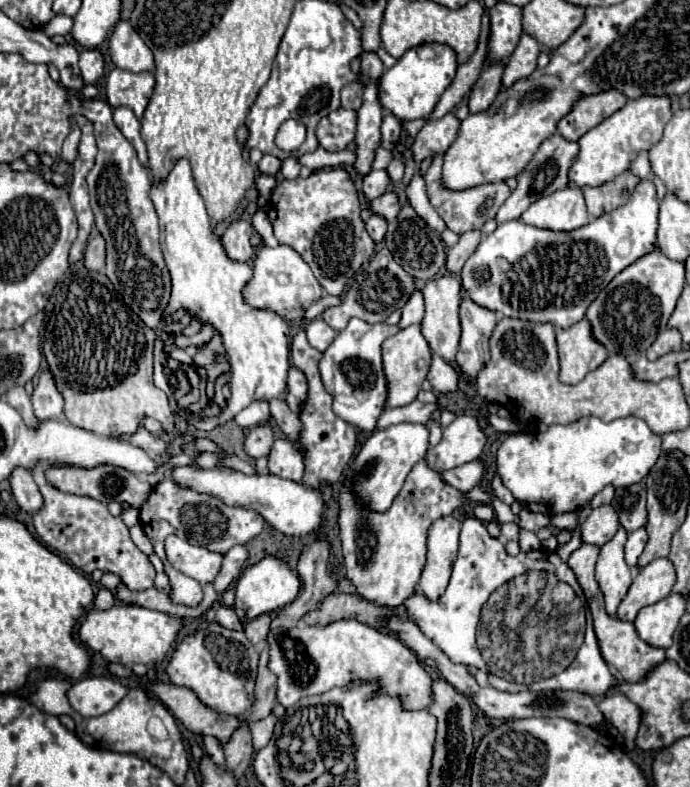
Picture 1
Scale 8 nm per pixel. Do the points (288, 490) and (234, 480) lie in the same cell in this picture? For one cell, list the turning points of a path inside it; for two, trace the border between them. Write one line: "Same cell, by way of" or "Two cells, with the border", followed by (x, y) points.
Same cell, by way of (259, 494)

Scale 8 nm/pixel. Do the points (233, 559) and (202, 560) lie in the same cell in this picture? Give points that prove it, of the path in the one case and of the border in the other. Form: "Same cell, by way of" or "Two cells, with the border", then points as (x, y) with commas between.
Two cells, with the border (221, 595), (218, 594), (218, 591), (214, 588), (213, 583), (215, 582), (215, 579), (217, 578), (219, 571), (221, 570), (223, 554)

